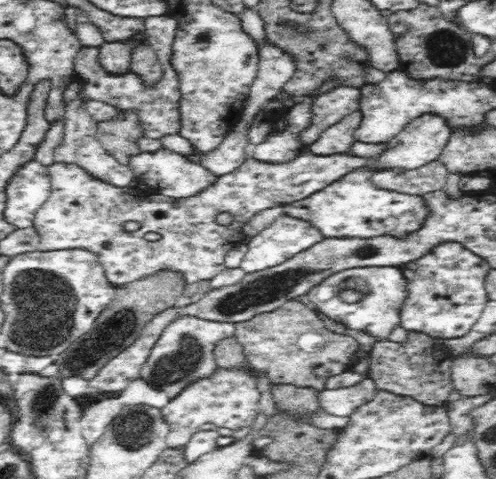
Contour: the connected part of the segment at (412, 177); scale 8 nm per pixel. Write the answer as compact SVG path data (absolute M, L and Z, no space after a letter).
M436 159L412 170L398 166L376 167L371 179L376 188L383 192L422 197L442 190L446 186L448 173L446 165Z

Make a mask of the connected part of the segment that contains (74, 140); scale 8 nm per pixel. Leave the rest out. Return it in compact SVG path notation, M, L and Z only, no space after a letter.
M81 98L66 108L64 117L67 128L66 138L63 146L54 155L54 163L76 165L86 171L93 179L98 179L114 187L130 187L136 182L132 169L118 164L116 159L104 150L97 136L97 122L85 109L85 104Z

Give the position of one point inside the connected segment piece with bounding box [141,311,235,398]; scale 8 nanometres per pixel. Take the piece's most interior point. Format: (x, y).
(183, 352)

